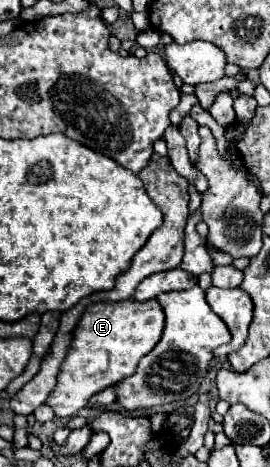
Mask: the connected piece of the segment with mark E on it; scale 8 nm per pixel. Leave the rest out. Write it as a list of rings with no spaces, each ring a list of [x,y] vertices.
[[[126,299],[120,303],[104,301],[88,305],[74,331],[72,347],[60,367],[58,383],[46,403],[54,409],[56,417],[66,419],[78,415],[94,393],[130,377],[138,369],[138,361],[156,347],[162,331],[164,311],[156,299]]]

